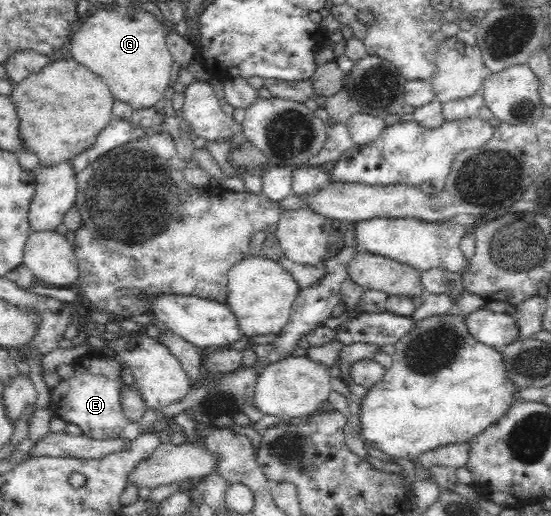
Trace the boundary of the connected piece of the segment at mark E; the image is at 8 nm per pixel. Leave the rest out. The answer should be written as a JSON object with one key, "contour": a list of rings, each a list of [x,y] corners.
{"contour":[[[99,347],[76,358],[72,363],[74,375],[62,378],[50,389],[50,405],[55,415],[67,423],[74,423],[89,438],[118,438],[120,431],[128,428],[129,419],[123,412],[120,401],[123,363],[114,356],[106,356]]]}

